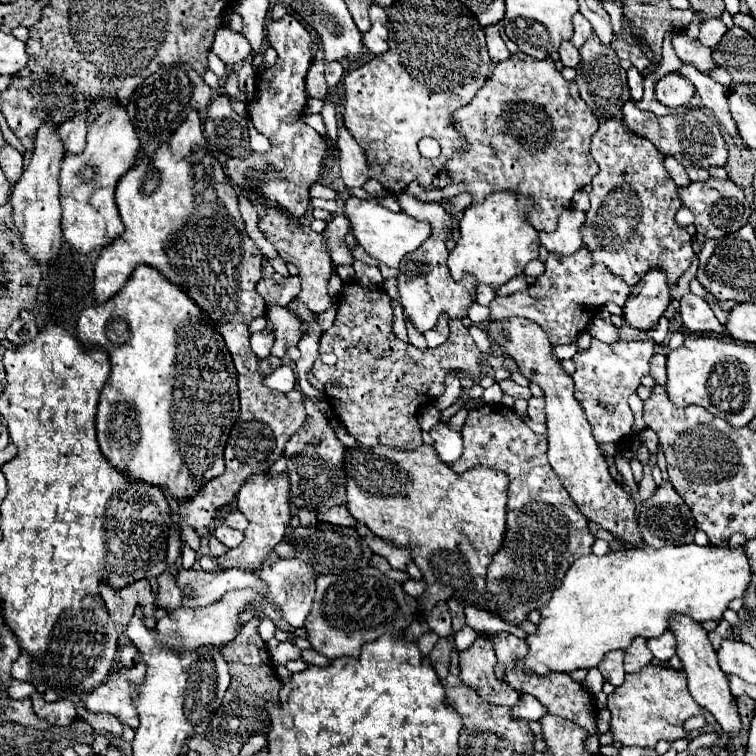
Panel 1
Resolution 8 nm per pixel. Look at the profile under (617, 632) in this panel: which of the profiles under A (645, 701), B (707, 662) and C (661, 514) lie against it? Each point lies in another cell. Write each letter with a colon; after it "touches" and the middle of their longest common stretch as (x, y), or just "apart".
A: apart
B: touches (687, 618)
C: touches (666, 545)

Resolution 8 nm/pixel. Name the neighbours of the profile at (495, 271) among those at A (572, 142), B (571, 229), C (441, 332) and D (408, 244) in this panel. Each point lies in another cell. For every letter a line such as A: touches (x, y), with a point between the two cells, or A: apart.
A: touches (518, 193)
B: touches (539, 239)
C: apart
D: apart

